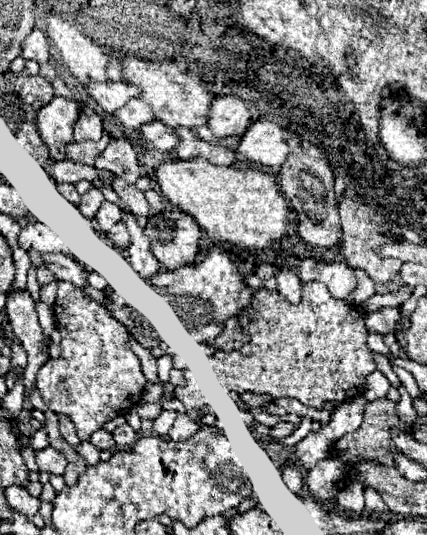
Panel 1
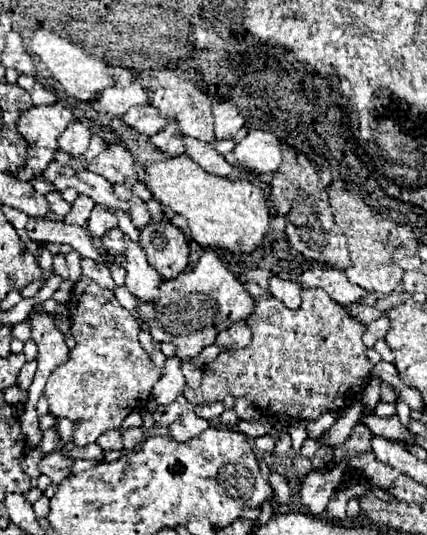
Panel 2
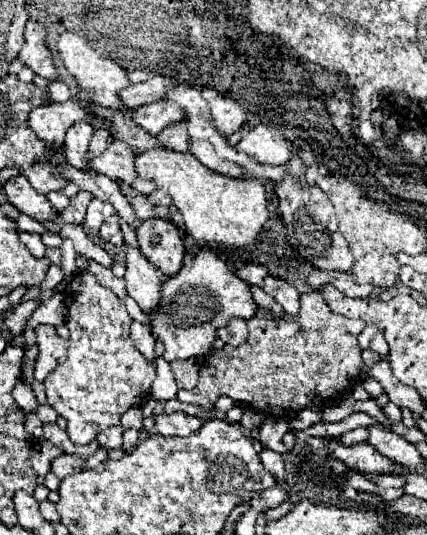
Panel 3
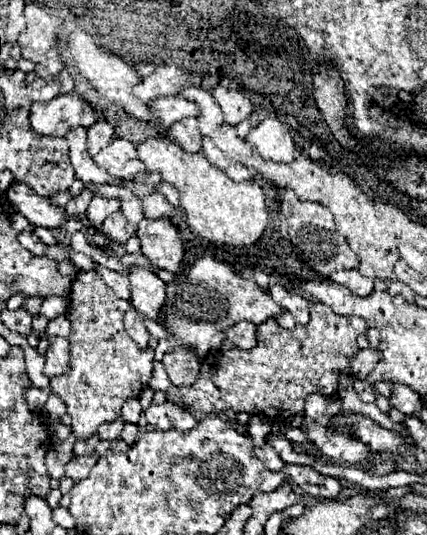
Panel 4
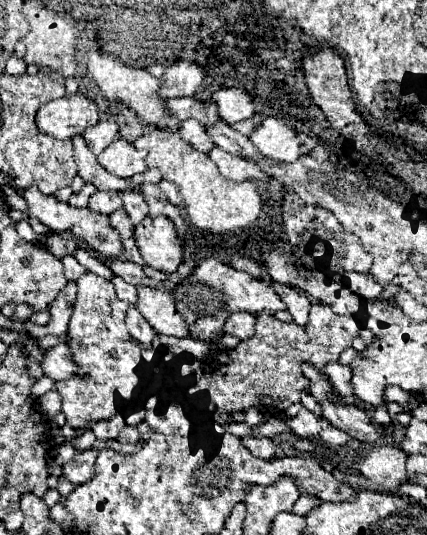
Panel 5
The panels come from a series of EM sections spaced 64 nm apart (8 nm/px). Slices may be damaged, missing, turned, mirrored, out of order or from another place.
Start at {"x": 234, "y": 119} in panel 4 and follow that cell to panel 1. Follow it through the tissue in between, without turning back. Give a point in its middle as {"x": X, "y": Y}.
{"x": 229, "y": 117}

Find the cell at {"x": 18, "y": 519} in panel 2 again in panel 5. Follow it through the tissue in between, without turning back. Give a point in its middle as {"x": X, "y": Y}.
{"x": 39, "y": 527}

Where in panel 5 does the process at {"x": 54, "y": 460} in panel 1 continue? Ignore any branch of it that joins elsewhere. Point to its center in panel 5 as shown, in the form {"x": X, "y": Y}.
{"x": 80, "y": 470}

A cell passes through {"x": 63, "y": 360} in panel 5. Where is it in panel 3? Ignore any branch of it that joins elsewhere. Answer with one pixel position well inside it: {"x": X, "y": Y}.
{"x": 52, "y": 351}

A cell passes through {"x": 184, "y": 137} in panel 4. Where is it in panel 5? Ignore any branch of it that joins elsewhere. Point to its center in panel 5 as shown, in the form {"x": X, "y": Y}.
{"x": 194, "y": 132}

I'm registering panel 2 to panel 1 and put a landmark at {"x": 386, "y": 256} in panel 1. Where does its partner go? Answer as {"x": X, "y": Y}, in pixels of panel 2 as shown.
{"x": 387, "y": 265}

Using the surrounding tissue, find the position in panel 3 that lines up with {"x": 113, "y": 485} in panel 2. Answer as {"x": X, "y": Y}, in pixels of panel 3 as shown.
{"x": 112, "y": 487}

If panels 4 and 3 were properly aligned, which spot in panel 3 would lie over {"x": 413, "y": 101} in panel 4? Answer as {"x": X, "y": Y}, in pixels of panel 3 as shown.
{"x": 423, "y": 101}

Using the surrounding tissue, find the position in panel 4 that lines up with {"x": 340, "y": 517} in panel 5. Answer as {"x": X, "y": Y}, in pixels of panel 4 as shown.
{"x": 337, "y": 519}

